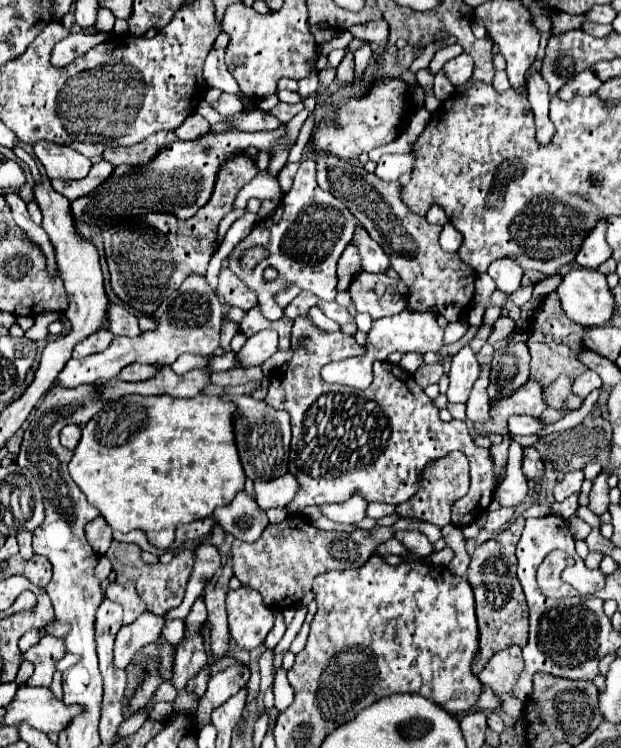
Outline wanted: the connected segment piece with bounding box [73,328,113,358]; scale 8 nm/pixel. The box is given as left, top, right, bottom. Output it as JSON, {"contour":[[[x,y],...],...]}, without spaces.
{"contour":[[[107,328],[97,330],[95,334],[87,336],[85,340],[81,340],[81,342],[73,348],[73,356],[75,356],[75,358],[85,358],[85,356],[89,356],[89,354],[101,352],[101,350],[105,350],[105,348],[111,344],[111,340],[113,340],[111,330],[107,330]]]}

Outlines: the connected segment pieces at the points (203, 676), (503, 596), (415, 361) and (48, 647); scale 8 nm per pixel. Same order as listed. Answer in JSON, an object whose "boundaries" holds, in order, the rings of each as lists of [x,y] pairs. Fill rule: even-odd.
{"boundaries":[[[[201,670],[191,682],[189,682],[189,692],[193,692],[193,694],[197,694],[199,698],[203,696],[203,692],[205,692],[205,688],[207,688],[207,680],[209,680],[209,676],[207,676],[207,670]]],[[[517,518],[505,532],[497,534],[489,542],[481,544],[475,554],[471,556],[471,564],[467,570],[467,580],[473,586],[475,602],[477,602],[477,620],[479,620],[479,656],[475,658],[473,672],[481,672],[485,664],[491,660],[493,652],[501,652],[513,644],[525,646],[527,644],[527,602],[521,590],[517,570],[517,556],[515,546],[521,538],[525,526],[525,518]]],[[[407,352],[407,354],[401,358],[401,362],[399,362],[399,366],[401,366],[403,370],[407,370],[409,374],[413,374],[421,364],[423,364],[423,354],[415,354],[415,352]]],[[[45,634],[33,648],[23,654],[24,661],[33,662],[35,672],[25,682],[27,686],[49,686],[51,674],[55,674],[55,664],[63,658],[65,646],[61,638]]]]}

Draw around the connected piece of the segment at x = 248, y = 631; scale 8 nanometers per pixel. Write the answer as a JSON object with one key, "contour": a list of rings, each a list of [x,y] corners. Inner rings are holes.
{"contour":[[[249,586],[227,592],[227,616],[231,638],[243,650],[261,646],[275,624],[275,610]]]}

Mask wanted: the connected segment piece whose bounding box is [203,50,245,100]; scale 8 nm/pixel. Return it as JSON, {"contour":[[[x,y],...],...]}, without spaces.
{"contour":[[[217,50],[217,52],[209,52],[207,60],[205,60],[205,70],[203,70],[203,78],[209,86],[213,88],[219,88],[227,94],[235,94],[239,100],[245,100],[245,94],[241,92],[239,84],[235,82],[235,78],[231,76],[231,72],[227,70],[225,66],[225,60],[223,60],[223,50]]]}

